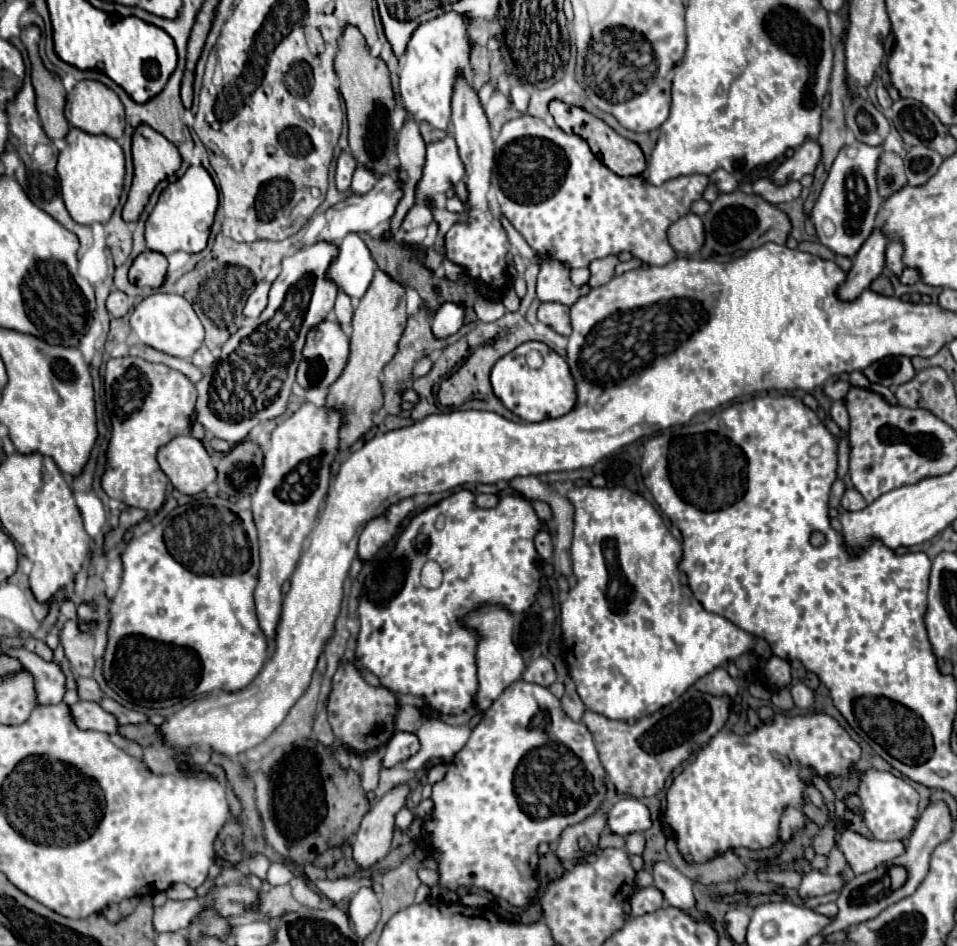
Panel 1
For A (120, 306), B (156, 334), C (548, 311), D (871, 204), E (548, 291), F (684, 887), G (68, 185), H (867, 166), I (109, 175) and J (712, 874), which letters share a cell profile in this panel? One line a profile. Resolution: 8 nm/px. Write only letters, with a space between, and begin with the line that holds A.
A
B
C
D H
E
F
G I
J

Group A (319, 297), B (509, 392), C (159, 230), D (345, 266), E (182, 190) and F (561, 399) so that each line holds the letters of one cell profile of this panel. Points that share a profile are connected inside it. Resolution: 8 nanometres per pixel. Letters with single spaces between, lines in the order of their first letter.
A
B F
C E
D

